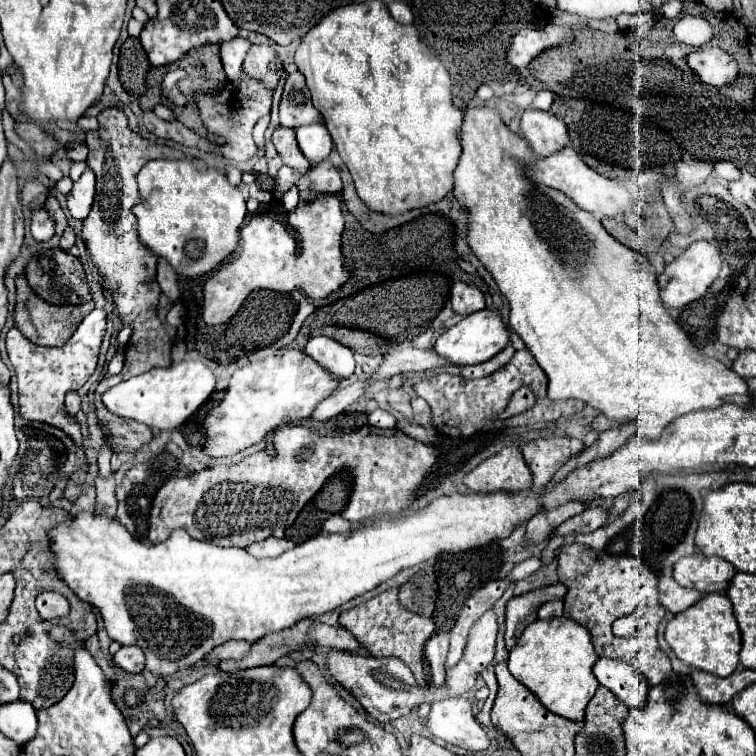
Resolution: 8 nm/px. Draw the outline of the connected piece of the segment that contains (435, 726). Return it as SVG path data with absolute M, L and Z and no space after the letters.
M445 697L431 705L427 717L419 717L421 725L437 739L463 747L467 751L483 751L491 739L473 717L473 705L467 697Z

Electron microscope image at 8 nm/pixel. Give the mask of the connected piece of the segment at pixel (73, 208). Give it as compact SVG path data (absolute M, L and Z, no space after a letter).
M87 167L85 173L79 177L79 181L73 183L71 193L67 195L67 209L71 217L85 219L89 215L93 195L95 195L95 173Z

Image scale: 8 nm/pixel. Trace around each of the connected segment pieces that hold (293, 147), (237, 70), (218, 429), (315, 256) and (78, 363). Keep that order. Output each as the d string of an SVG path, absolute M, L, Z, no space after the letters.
M287 127L275 129L273 145L275 145L283 165L289 165L293 171L297 171L301 175L311 169L311 163L305 159L305 155L301 153L301 149L295 141L295 131L293 129L287 129Z
M235 37L235 41L229 41L229 43L223 43L221 45L221 61L225 65L225 75L231 83L241 83L241 75L243 75L243 59L247 55L247 49L251 47L251 41L249 39L243 39L243 37Z
M287 349L281 355L267 359L252 359L254 354L245 355L249 364L235 371L229 381L223 401L205 417L205 453L211 457L227 457L241 449L247 449L253 443L259 443L269 431L279 425L287 425L309 417L315 407L327 399L341 381L325 373L321 365L315 365L313 357L307 357L301 349Z
M317 195L309 205L301 205L295 211L291 211L287 223L289 227L269 217L253 217L247 225L241 227L241 253L207 279L207 289L211 291L211 295L203 295L203 319L207 325L227 323L239 311L249 293L257 289L271 289L281 293L301 289L309 299L323 299L329 293L337 291L351 277L353 261L343 251L345 220L338 196Z
M93 309L73 333L73 337L61 347L41 347L31 343L17 327L7 333L7 353L15 367L19 383L19 413L27 421L41 421L63 429L77 445L81 445L81 429L75 417L65 411L65 395L81 389L97 367L97 353L105 335L105 311Z

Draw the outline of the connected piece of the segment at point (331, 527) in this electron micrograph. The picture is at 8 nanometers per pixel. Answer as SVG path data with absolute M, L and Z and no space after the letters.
M331 515L325 523L323 523L323 529L327 533L347 533L351 529L351 523L347 519L343 519L341 515Z

